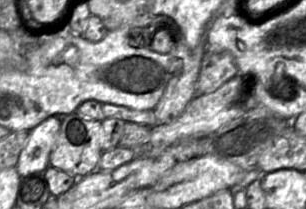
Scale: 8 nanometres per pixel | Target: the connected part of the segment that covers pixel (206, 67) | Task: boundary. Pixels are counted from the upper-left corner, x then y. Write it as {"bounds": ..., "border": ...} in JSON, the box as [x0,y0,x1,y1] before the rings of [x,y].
{"bounds":[195,51,237,96],"border":[[[206,51],[195,84],[195,96],[214,92],[237,72],[234,57],[230,53]]]}

